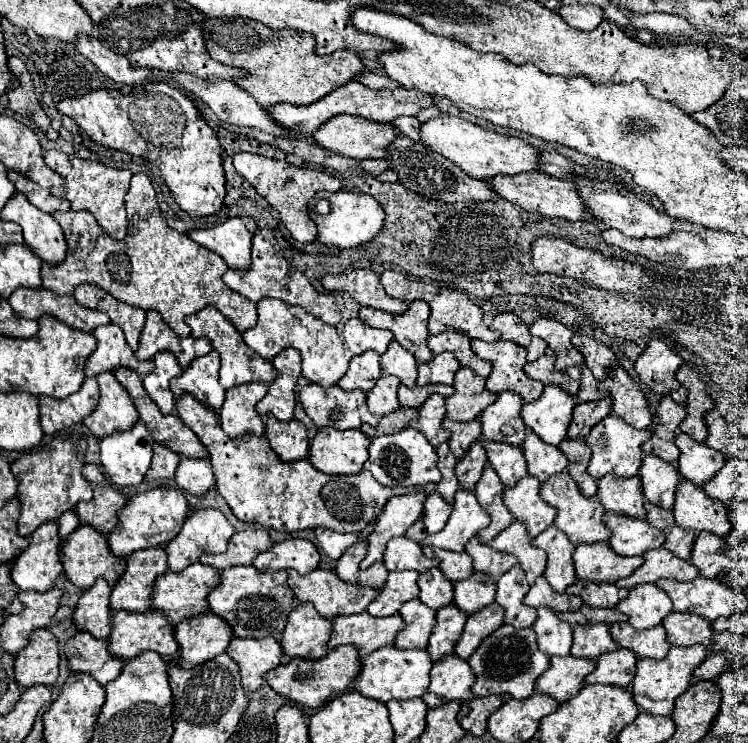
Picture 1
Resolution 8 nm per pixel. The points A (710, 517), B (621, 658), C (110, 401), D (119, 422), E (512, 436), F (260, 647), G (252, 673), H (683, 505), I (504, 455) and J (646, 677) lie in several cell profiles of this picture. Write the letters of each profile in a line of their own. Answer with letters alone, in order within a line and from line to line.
A H
B
C D
E
F G
I
J

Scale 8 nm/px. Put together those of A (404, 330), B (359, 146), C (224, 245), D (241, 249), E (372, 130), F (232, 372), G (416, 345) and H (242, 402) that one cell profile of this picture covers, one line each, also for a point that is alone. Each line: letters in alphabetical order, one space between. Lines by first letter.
A G
B E
C D
F
H

